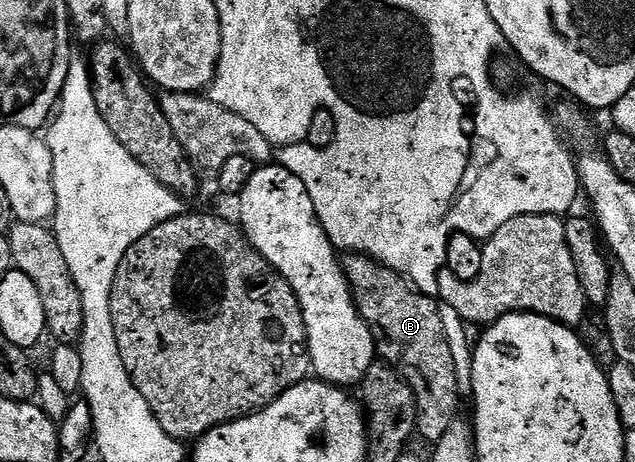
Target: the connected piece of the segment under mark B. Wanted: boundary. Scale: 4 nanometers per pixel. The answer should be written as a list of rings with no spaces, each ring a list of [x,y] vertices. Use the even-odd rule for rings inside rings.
[[[351,255],[348,261],[346,258],[345,272],[359,312],[372,330],[377,331],[382,344],[383,341],[387,344],[387,353],[392,357],[388,358],[404,370],[412,369],[419,376],[421,433],[431,443],[439,442],[456,424],[458,417],[455,416],[459,413],[459,377],[455,374],[455,353],[447,338],[447,321],[439,310],[440,302],[422,293],[402,273],[395,272],[371,255]]]

